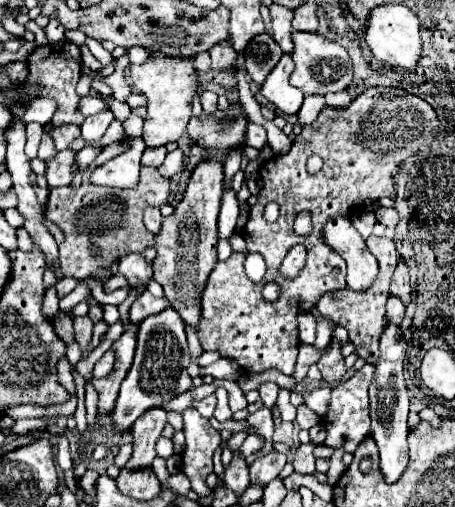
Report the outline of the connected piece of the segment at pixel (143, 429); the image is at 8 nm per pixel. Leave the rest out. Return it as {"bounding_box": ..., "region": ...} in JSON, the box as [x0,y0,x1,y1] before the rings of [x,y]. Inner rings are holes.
{"bounding_box":[126,407,166,469],"region":[[[152,407],[144,415],[140,415],[132,427],[134,435],[134,453],[130,461],[126,463],[128,469],[140,469],[140,467],[150,467],[156,451],[154,445],[166,425],[166,411],[162,407]]]}

